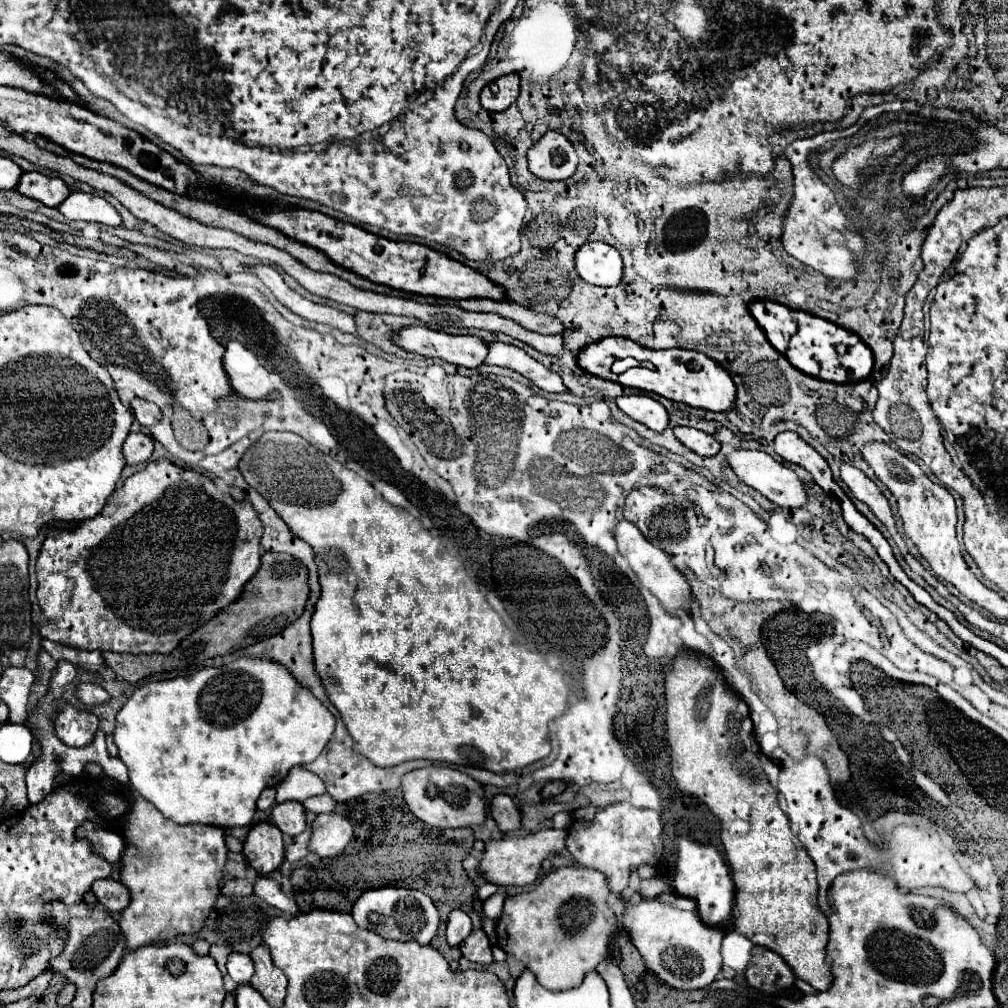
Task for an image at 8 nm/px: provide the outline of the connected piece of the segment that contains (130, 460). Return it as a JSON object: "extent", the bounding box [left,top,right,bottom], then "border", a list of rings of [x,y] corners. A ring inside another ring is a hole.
{"extent":[122,433,154,465],"border":[[[130,433],[122,445],[126,465],[146,463],[152,457],[152,451],[154,451],[154,441],[144,433]]]}

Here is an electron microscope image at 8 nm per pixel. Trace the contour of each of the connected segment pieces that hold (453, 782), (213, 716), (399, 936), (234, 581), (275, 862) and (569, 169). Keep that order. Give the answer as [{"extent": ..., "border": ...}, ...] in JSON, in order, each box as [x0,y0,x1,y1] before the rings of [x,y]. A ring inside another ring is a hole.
[{"extent":[402,767,486,829],"border":[[[426,767],[414,769],[402,777],[402,797],[408,809],[424,823],[436,829],[448,827],[472,827],[482,825],[486,819],[484,789],[470,775],[464,775],[452,767]]]},{"extent":[114,657,334,827],"border":[[[242,657],[232,663],[226,663],[222,667],[210,667],[210,669],[200,669],[192,675],[186,677],[176,677],[170,681],[150,681],[144,687],[136,689],[134,695],[126,701],[126,705],[120,709],[116,715],[116,729],[114,729],[114,743],[118,747],[118,757],[122,763],[128,767],[128,777],[130,785],[136,793],[140,793],[146,801],[150,801],[164,817],[172,819],[174,823],[186,825],[186,823],[202,823],[202,825],[216,825],[216,827],[240,827],[240,825],[250,825],[252,815],[256,811],[256,801],[262,789],[278,785],[284,775],[296,765],[306,765],[312,763],[326,747],[326,743],[332,737],[334,731],[334,717],[332,713],[302,685],[292,679],[284,667],[278,663],[268,663],[268,659],[254,659],[254,657]]]},{"extent":[352,887,440,945],"border":[[[380,887],[366,891],[352,907],[352,917],[360,929],[378,933],[384,939],[392,941],[418,941],[420,945],[430,945],[430,941],[436,937],[440,917],[438,909],[422,891],[410,891],[402,887]]]},{"extent":[36,459,260,653],"border":[[[166,459],[150,461],[142,471],[128,477],[120,489],[116,489],[100,515],[80,523],[72,531],[48,529],[48,535],[42,543],[40,557],[36,561],[36,577],[38,577],[38,603],[42,615],[48,619],[48,625],[40,629],[44,639],[62,643],[66,647],[84,649],[84,651],[116,651],[116,653],[172,653],[174,647],[190,635],[194,629],[212,619],[222,607],[230,605],[242,593],[244,583],[258,571],[260,567],[260,519],[252,511],[250,503],[236,503],[228,493],[218,491],[214,481],[202,473],[182,469]]]},{"extent":[242,823,284,875],"border":[[[256,823],[244,841],[242,855],[258,875],[270,875],[284,861],[282,833],[272,823]]]},{"extent":[528,131,578,179],"border":[[[548,131],[528,149],[528,167],[540,179],[568,179],[574,175],[578,155],[558,131]]]}]

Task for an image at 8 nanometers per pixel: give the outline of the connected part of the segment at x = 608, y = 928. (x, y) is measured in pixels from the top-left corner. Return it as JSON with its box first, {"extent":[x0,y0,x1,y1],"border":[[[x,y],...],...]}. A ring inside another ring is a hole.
{"extent":[496,867,622,991],"border":[[[558,867],[556,871],[548,873],[534,889],[530,889],[530,891],[526,891],[526,893],[518,893],[518,895],[508,895],[508,897],[506,897],[504,911],[502,911],[500,919],[496,921],[496,939],[498,939],[498,945],[502,947],[502,951],[504,951],[506,955],[512,955],[514,959],[522,961],[524,967],[536,975],[536,979],[542,983],[542,987],[552,989],[552,991],[564,991],[564,989],[578,987],[578,985],[582,983],[584,975],[590,973],[590,971],[594,971],[594,969],[606,959],[606,955],[608,955],[608,937],[610,937],[610,933],[616,931],[616,927],[620,925],[620,921],[618,921],[620,915],[622,915],[620,899],[618,899],[618,895],[614,895],[614,893],[608,891],[606,879],[604,879],[604,875],[602,875],[600,871],[586,869],[586,867]]]}

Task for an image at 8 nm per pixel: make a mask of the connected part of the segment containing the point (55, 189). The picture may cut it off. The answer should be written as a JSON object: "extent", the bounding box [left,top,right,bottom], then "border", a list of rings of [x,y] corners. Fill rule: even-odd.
{"extent":[18,173,72,207],"border":[[[24,173],[18,191],[30,199],[42,201],[48,207],[60,207],[64,199],[72,193],[70,187],[60,177],[48,177],[42,173]]]}

